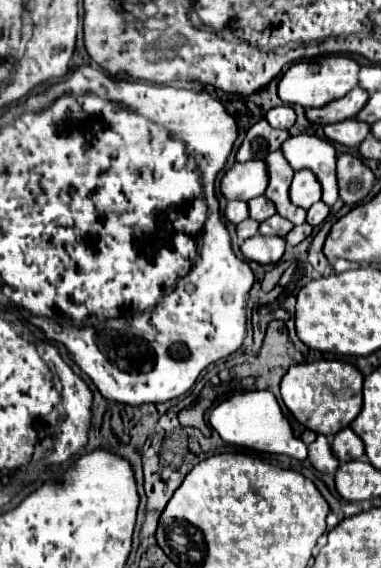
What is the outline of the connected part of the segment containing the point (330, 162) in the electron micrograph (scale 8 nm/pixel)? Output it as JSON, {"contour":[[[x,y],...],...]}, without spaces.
{"contour":[[[294,135],[288,137],[280,149],[294,171],[310,169],[318,177],[322,185],[322,201],[332,207],[340,197],[334,145],[316,135]]]}

